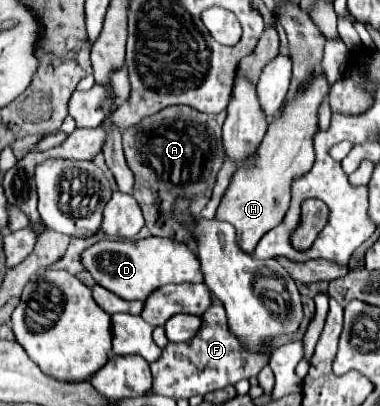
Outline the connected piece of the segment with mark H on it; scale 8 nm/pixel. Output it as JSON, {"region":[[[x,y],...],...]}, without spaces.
{"region":[[[313,72],[305,86],[287,100],[281,114],[269,124],[257,150],[257,168],[239,168],[221,200],[217,220],[225,220],[235,226],[237,240],[245,252],[253,252],[257,242],[281,224],[291,202],[291,184],[299,176],[307,174],[315,160],[313,138],[319,130],[319,106],[329,94],[329,82],[323,72]]]}

